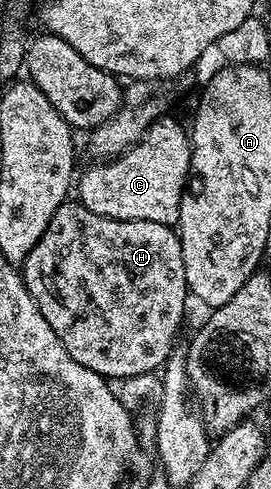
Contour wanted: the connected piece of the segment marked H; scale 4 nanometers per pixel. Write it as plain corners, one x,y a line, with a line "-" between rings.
66,202
55,210
43,238
23,265
23,279
39,306
47,326
63,342
67,354
87,370
106,378
156,373
170,356
185,316
185,296
190,295
183,270
180,235
159,222
131,222
103,218
79,202

